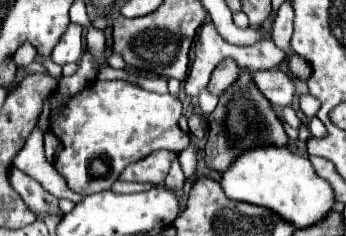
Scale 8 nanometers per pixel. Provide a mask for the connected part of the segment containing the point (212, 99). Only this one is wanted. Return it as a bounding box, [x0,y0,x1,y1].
[199,88,218,117]

